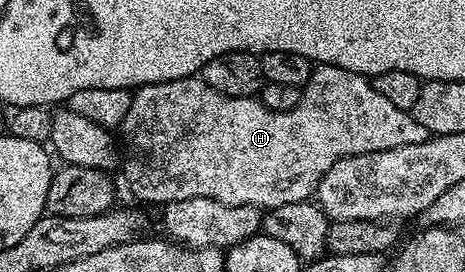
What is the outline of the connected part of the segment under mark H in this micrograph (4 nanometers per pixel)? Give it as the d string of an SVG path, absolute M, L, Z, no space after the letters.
M326 63L314 66L308 81L305 82L299 105L295 105L295 109L291 109L287 113L275 113L271 109L267 109L257 97L251 99L227 97L223 93L211 89L211 85L207 85L200 77L148 83L147 86L136 88L133 91L131 109L127 109L127 117L123 117L119 134L121 134L121 137L119 135L119 143L123 148L123 165L125 161L125 183L135 198L142 199L142 201L137 200L142 204L161 203L160 205L168 205L187 201L191 197L207 197L211 201L223 201L223 205L247 205L258 209L306 202L316 192L319 181L327 173L327 169L331 169L331 165L335 165L335 161L339 161L343 157L362 155L363 153L379 153L387 149L399 149L403 145L419 145L431 138L429 131L423 129L423 125L419 125L419 121L414 115L403 109L395 109L395 105L391 105L391 101L385 100L380 93L375 93L372 82L366 76L351 73L347 69L339 69L335 65L327 65Z

